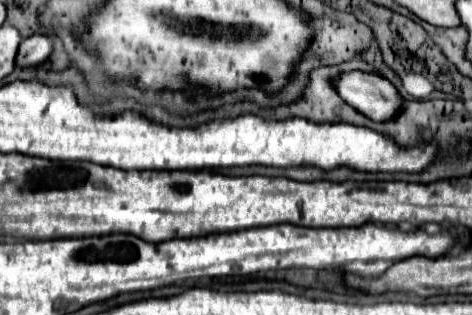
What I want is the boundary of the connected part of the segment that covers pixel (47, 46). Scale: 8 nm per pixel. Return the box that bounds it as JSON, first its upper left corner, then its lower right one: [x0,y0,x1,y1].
[17,34,51,68]

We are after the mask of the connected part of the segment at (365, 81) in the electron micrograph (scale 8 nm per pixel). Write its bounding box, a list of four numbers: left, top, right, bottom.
[335,70,403,122]

